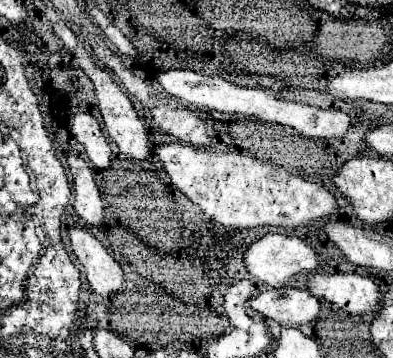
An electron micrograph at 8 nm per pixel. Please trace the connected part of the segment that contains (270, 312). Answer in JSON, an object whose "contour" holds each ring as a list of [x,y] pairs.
{"contour":[[[269,288],[259,292],[249,302],[249,306],[255,312],[263,314],[265,318],[271,318],[283,326],[301,326],[301,324],[313,324],[317,320],[321,304],[307,290]]]}

